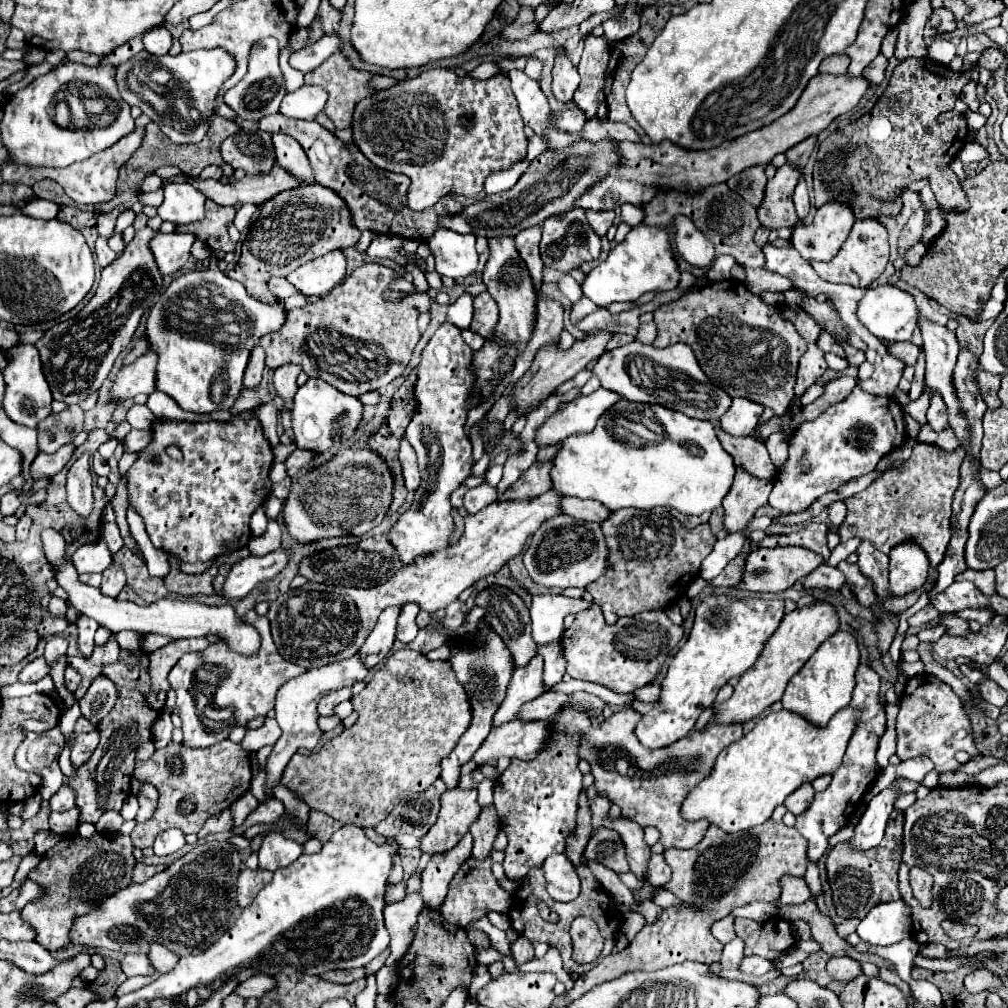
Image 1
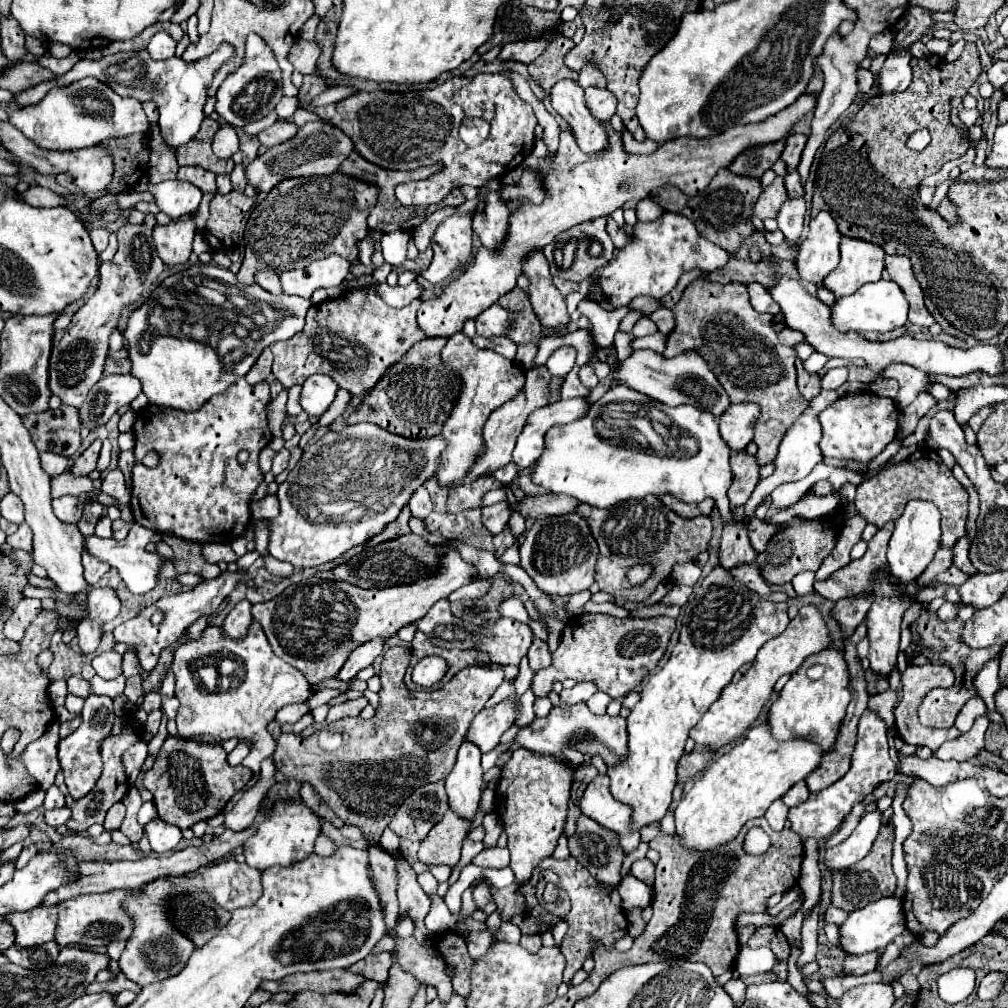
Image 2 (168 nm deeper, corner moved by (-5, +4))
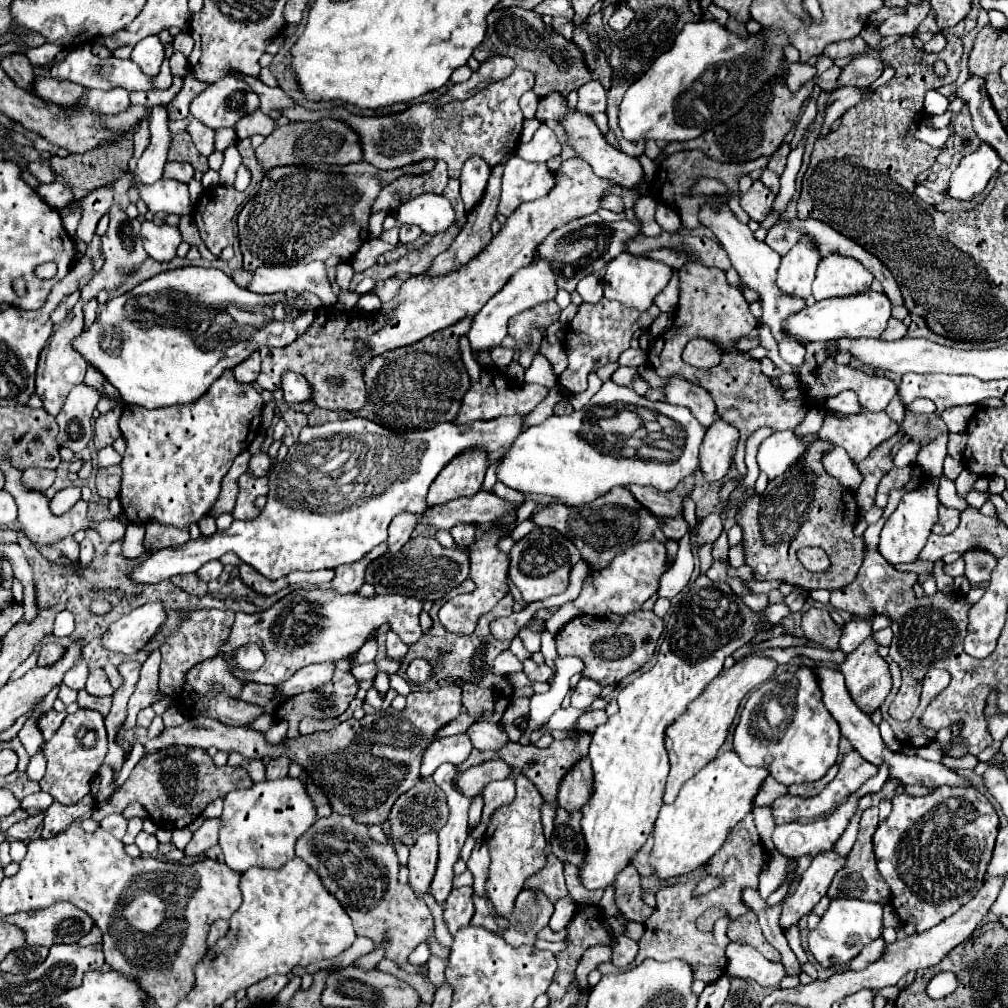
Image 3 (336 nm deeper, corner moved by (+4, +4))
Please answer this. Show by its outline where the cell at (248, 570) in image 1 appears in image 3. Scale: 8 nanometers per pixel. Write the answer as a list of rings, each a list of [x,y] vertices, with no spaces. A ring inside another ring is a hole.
[[[147,603],[119,621],[115,621],[101,637],[101,645],[109,651],[135,655],[163,625],[165,611],[161,603]]]

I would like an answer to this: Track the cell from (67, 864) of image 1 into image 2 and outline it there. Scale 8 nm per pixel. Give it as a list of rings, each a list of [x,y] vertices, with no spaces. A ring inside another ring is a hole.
[[[58,905],[36,907],[34,911],[18,911],[6,917],[16,931],[16,945],[36,947],[54,941],[58,923]]]

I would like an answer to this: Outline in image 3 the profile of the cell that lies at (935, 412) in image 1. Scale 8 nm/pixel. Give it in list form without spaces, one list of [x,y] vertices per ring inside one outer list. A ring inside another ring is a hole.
[[[969,551],[965,557],[965,577],[969,579],[971,587],[989,581],[989,575],[993,567],[997,565],[997,559],[985,551]]]

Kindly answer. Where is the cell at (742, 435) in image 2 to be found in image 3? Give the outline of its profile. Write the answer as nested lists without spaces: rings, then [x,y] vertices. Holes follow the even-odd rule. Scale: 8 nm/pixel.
[[[719,417],[707,429],[699,449],[699,463],[701,463],[699,469],[707,483],[715,483],[727,475],[729,465],[733,463],[737,441],[739,441],[737,429]]]

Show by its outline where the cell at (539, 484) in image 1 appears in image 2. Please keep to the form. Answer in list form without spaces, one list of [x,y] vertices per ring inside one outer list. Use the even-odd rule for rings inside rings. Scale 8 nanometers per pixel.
[[[508,499],[490,505],[490,507],[482,507],[482,523],[490,533],[500,533],[512,515],[512,503]]]

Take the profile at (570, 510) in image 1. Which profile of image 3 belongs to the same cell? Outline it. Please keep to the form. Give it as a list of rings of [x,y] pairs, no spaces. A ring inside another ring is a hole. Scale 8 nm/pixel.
[[[479,491],[473,497],[455,499],[445,505],[425,509],[419,523],[431,525],[435,529],[451,529],[459,523],[475,523],[475,525],[485,521],[491,523],[509,511],[517,511],[517,509],[493,493]]]

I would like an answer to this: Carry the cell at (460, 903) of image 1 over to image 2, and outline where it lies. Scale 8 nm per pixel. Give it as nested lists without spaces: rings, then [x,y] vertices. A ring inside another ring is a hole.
[[[480,883],[472,889],[472,897],[474,897],[474,903],[478,909],[486,911],[486,913],[494,913],[496,911],[496,903],[494,903],[494,897],[490,893],[490,885],[488,883]]]

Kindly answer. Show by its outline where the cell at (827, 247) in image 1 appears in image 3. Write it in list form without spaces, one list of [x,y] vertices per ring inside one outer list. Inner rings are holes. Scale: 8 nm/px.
[[[809,237],[801,239],[783,259],[777,271],[777,287],[793,297],[807,299],[821,255]]]

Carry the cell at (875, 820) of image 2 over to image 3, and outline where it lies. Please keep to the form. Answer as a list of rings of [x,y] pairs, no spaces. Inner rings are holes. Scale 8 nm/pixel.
[[[835,851],[817,855],[811,861],[809,869],[801,875],[801,881],[799,881],[797,889],[785,899],[785,903],[781,907],[779,925],[781,925],[783,931],[787,931],[789,927],[797,925],[801,917],[811,913],[811,909],[827,893],[827,887],[829,887],[833,875],[843,865],[845,865],[845,859],[837,857]]]

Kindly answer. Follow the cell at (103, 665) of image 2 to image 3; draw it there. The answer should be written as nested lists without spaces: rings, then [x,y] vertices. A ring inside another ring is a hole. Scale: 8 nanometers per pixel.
[[[101,667],[89,671],[89,679],[87,679],[85,691],[89,695],[93,695],[93,697],[105,697],[105,695],[111,695],[113,693],[113,687],[109,685],[107,675],[105,675],[105,671]]]

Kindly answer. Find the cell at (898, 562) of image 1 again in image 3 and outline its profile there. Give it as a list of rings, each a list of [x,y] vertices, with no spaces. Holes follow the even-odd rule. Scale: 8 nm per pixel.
[[[929,477],[929,487],[917,487],[915,491],[909,491],[903,495],[899,507],[893,511],[893,515],[885,521],[879,541],[879,553],[891,563],[913,563],[919,555],[919,551],[925,547],[925,541],[931,533],[931,527],[937,521],[937,489],[939,489],[939,477]]]

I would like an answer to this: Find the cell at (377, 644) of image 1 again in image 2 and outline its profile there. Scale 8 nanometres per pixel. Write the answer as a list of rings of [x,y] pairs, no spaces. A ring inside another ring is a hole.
[[[372,639],[370,643],[362,643],[356,651],[350,653],[350,657],[346,659],[342,671],[338,673],[338,679],[342,681],[348,681],[352,677],[356,677],[356,673],[368,665],[374,663],[374,659],[382,653],[382,647],[384,647],[386,639]]]

